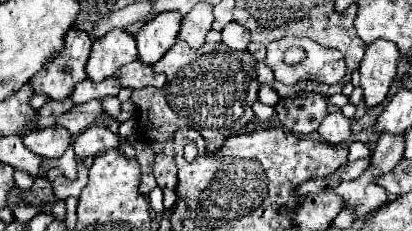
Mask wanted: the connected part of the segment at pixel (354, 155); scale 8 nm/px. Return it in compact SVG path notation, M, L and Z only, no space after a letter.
M354 141L354 143L350 143L350 155L348 155L348 159L350 161L356 161L356 159L362 159L362 157L370 157L370 147L366 145L366 143L362 143L362 141Z

